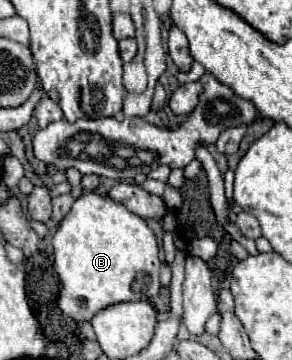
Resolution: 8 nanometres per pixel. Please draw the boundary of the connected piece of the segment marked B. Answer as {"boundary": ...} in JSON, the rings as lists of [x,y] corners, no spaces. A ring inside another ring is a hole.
{"boundary":[[[87,192],[79,196],[71,208],[71,212],[61,220],[55,236],[53,236],[53,268],[59,276],[61,290],[59,290],[59,308],[63,314],[79,322],[91,322],[91,318],[113,304],[119,302],[135,302],[135,300],[149,300],[151,296],[159,294],[159,246],[155,234],[145,224],[143,218],[129,212],[123,204],[113,202],[107,196]]]}

